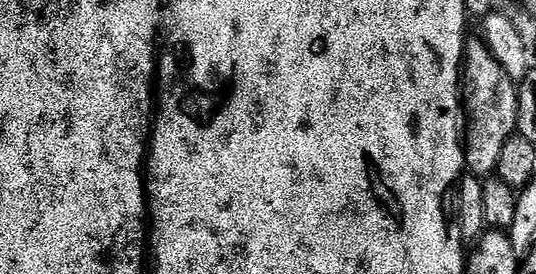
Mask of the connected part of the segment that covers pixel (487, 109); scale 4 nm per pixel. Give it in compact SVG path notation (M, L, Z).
M481 38L470 39L465 45L463 61L463 112L467 123L463 128L463 151L465 153L465 168L472 175L489 178L497 171L499 156L504 143L513 137L517 131L517 84L507 75L495 55L485 45Z

